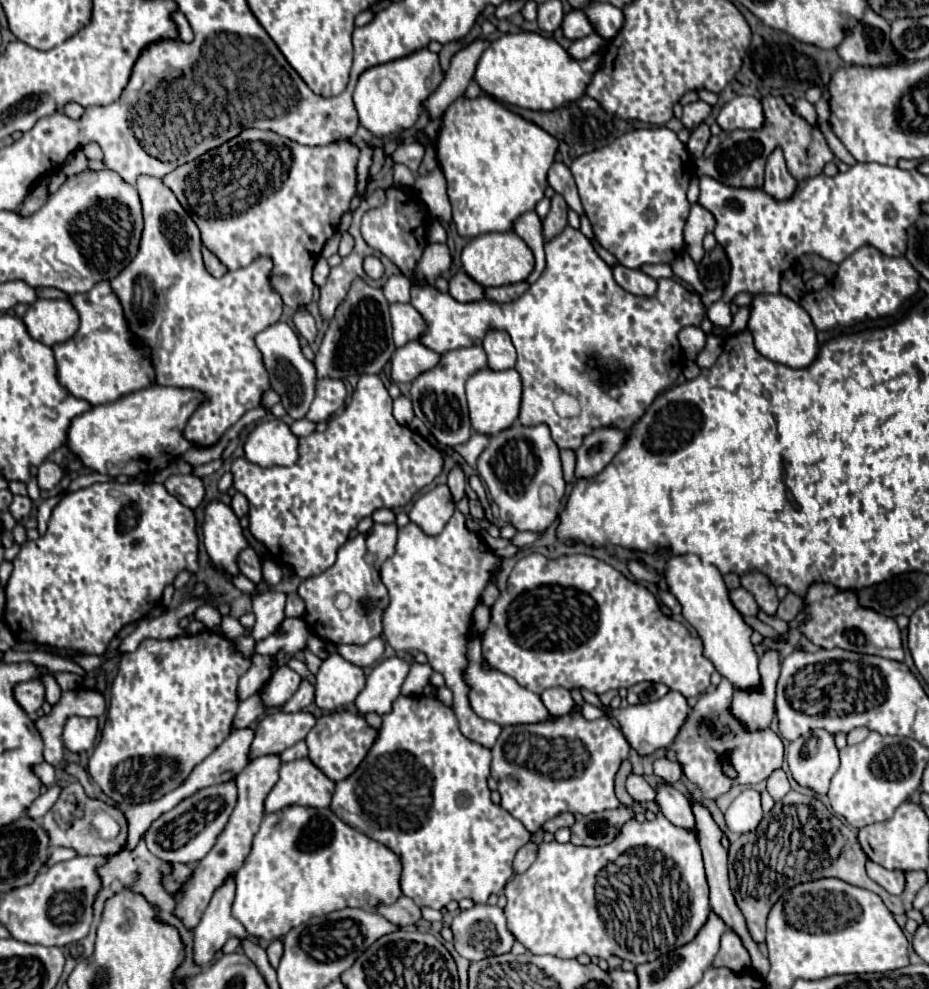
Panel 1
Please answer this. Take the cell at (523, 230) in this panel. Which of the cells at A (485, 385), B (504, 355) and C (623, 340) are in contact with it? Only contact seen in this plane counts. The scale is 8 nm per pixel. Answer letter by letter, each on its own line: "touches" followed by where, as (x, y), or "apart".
A: apart
B: apart
C: touches (544, 266)

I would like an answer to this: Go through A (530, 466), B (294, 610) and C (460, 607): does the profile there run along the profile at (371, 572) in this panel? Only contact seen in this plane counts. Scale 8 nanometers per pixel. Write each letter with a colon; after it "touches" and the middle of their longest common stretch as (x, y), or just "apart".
A: apart
B: touches (302, 601)
C: touches (384, 583)

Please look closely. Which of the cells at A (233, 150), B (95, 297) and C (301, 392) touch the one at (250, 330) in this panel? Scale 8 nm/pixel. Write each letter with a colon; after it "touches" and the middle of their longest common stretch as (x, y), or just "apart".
A: touches (271, 275)
B: touches (123, 314)
C: touches (262, 354)

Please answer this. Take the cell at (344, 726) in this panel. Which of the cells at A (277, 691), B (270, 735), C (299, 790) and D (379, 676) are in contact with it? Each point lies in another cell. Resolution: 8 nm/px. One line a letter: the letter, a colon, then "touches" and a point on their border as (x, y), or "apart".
A: apart
B: touches (310, 730)
C: touches (320, 769)
D: touches (358, 714)

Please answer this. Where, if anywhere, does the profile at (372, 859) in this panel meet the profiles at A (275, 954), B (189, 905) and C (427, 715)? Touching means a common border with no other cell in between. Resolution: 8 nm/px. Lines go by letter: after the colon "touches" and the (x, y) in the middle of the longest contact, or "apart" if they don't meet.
A: touches (273, 941)
B: touches (251, 844)
C: touches (374, 841)

